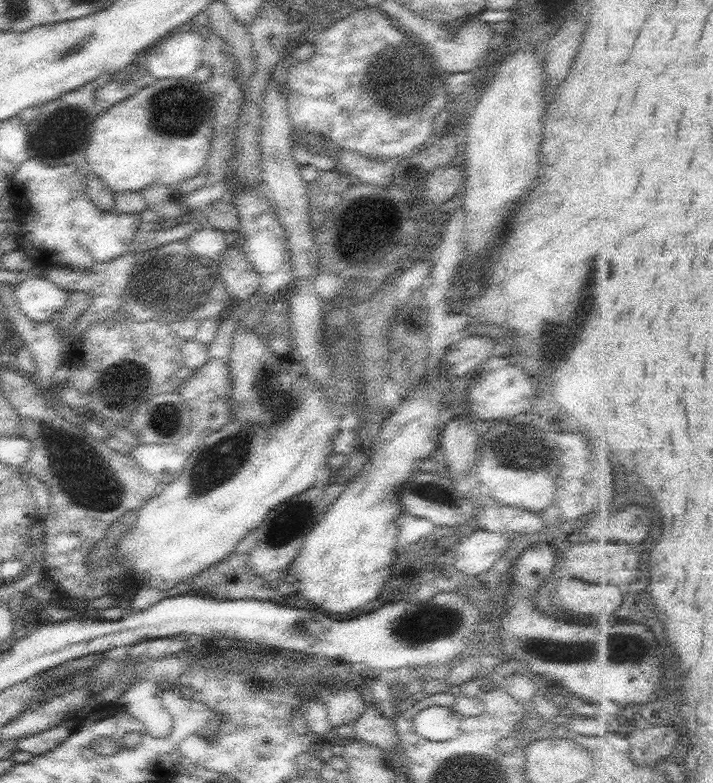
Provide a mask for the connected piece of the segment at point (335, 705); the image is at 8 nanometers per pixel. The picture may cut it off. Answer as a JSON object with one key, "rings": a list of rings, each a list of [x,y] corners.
{"rings":[[[339,688],[326,696],[326,706],[334,730],[342,724],[353,726],[354,721],[366,710],[367,704],[358,688]]]}

